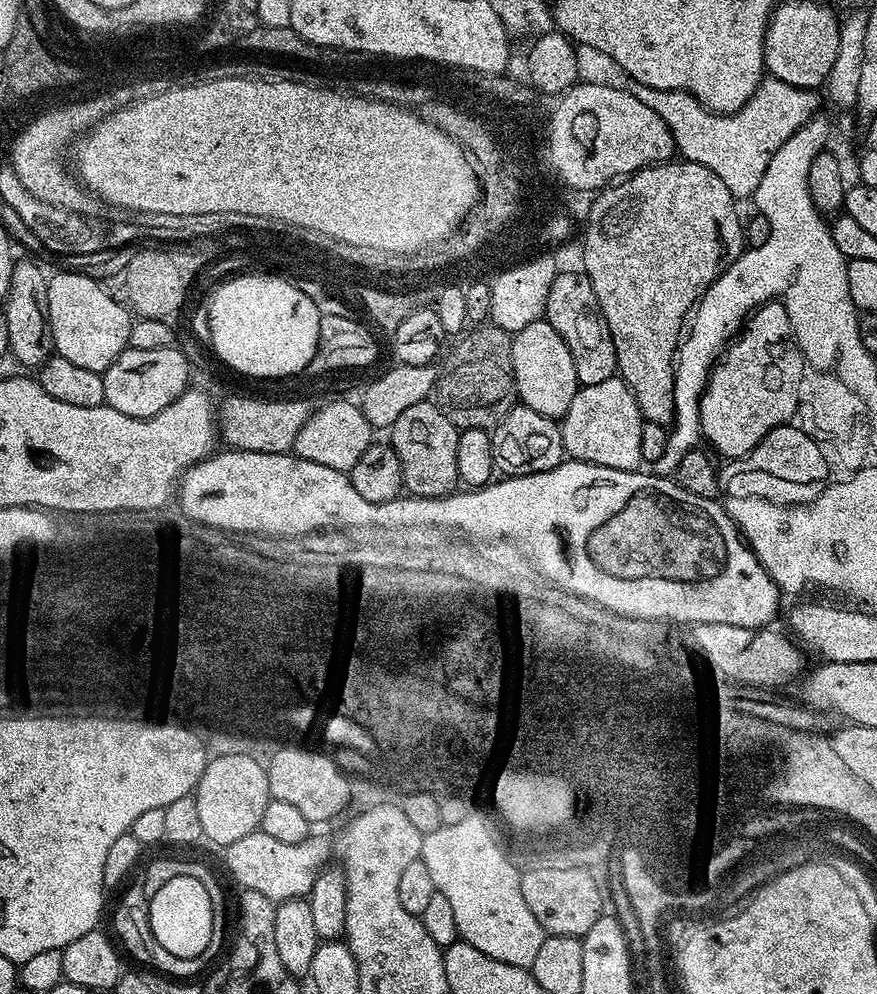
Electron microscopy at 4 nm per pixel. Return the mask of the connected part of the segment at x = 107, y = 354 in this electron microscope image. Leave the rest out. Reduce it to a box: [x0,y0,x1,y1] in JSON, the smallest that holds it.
[48,270,133,373]

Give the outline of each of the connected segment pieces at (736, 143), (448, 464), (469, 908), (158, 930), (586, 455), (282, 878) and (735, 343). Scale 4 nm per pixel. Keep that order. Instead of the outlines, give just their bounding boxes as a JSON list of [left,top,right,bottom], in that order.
[[635,78,822,198],[390,399,461,498],[421,814,546,969],[148,876,214,958],[560,378,644,470],[227,831,328,902],[698,299,803,458]]

